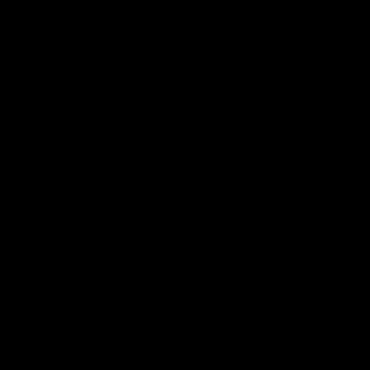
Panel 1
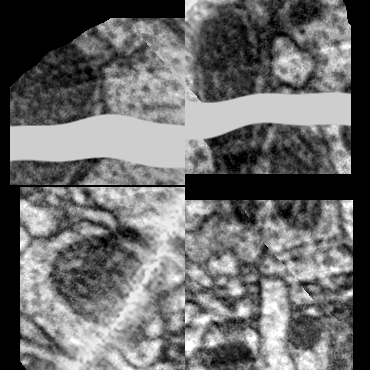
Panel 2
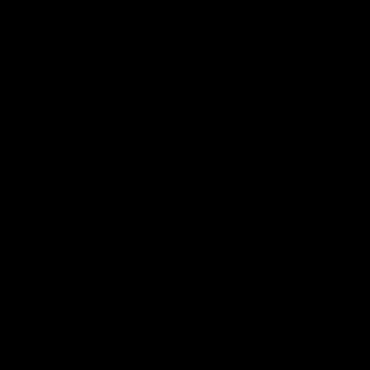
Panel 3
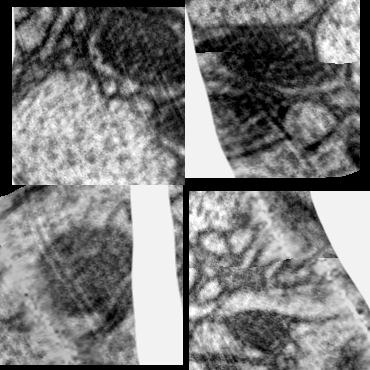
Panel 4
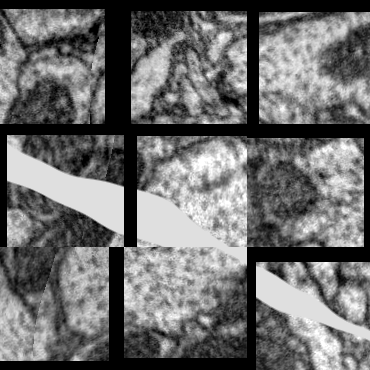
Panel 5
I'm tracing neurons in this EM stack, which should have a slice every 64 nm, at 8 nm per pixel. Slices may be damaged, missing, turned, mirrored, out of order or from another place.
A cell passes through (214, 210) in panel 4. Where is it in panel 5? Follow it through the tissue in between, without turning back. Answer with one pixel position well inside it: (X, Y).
(284, 74)

